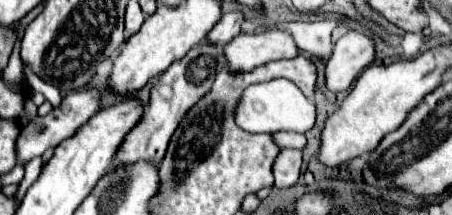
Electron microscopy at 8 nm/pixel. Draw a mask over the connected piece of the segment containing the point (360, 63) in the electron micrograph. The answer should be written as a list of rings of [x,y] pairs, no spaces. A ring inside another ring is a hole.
[[[349,31],[335,43],[335,53],[327,61],[327,87],[333,93],[349,89],[373,59],[375,41],[361,31]]]

